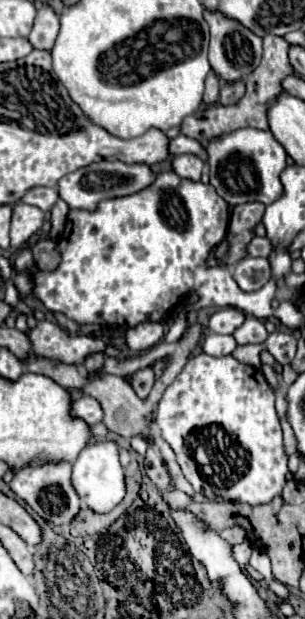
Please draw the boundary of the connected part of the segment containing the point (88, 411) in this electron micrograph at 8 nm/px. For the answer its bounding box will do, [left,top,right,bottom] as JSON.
[70,389,102,425]

